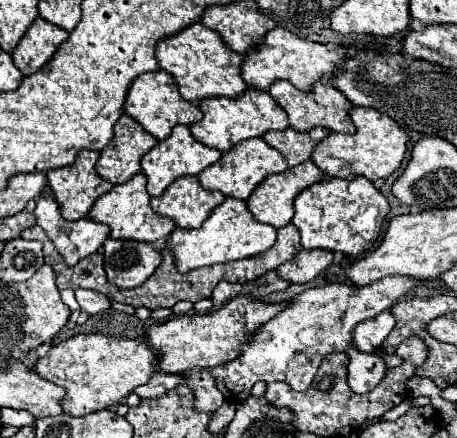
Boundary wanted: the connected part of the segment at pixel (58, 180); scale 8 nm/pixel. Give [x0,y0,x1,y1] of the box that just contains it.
[46,149,112,221]

